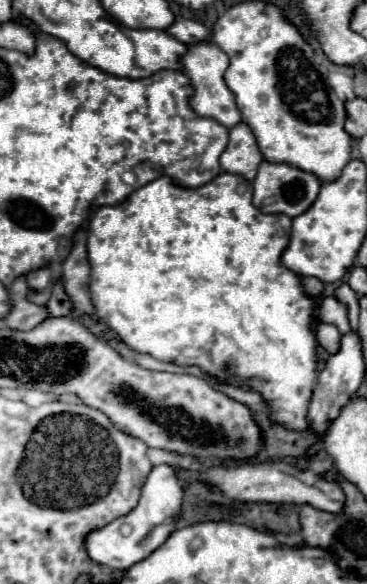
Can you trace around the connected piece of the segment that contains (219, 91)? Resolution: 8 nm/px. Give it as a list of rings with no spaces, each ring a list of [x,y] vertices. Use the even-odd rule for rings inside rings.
[[[196,43],[196,45],[188,45],[188,53],[182,57],[182,65],[184,65],[184,73],[190,77],[194,85],[194,95],[190,99],[190,105],[194,107],[194,111],[200,117],[210,117],[228,129],[238,125],[240,111],[236,107],[232,91],[224,83],[224,71],[230,65],[228,55],[220,47],[214,47],[212,43]]]

